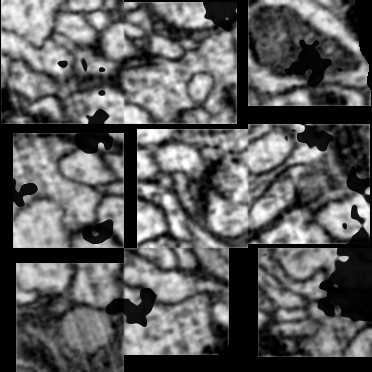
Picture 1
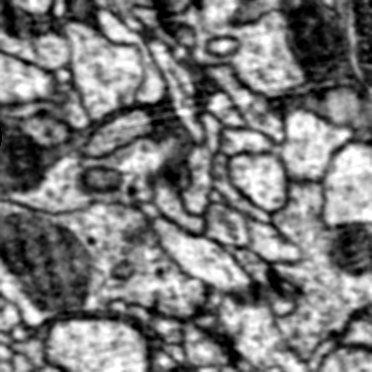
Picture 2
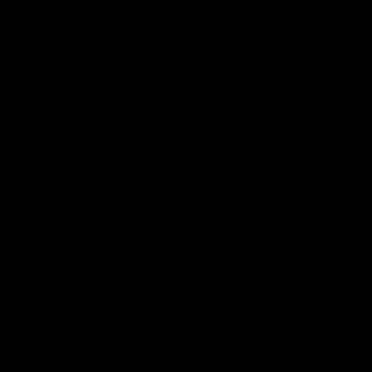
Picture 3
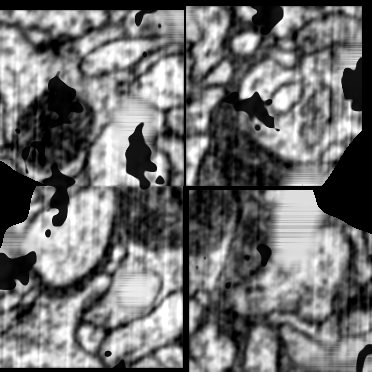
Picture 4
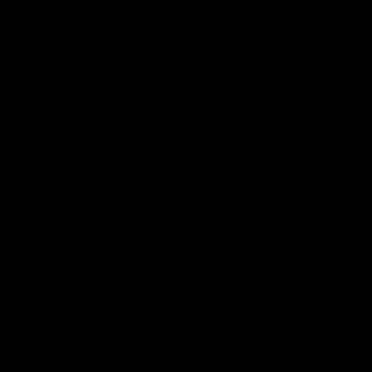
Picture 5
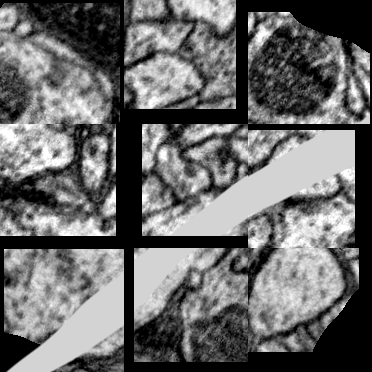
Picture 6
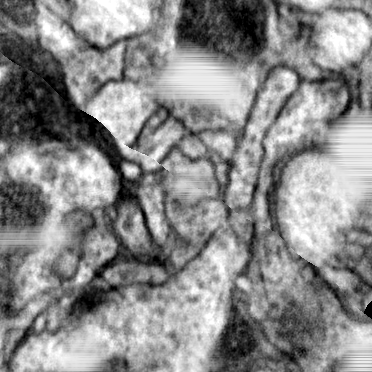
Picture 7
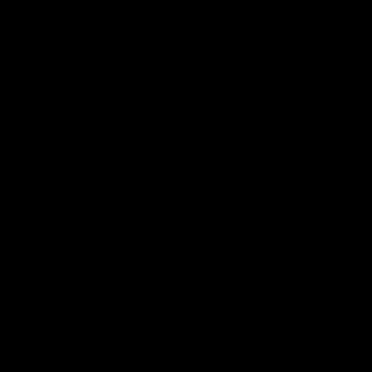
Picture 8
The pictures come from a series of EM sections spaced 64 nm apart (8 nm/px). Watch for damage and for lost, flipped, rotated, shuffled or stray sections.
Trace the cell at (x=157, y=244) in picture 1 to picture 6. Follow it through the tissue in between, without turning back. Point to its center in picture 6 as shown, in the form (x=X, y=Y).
(x=154, y=131)

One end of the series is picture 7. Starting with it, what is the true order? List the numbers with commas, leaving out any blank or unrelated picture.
7, 6, 4, 2, 1

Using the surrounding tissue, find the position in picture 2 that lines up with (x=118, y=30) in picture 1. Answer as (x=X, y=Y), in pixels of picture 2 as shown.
(x=193, y=356)

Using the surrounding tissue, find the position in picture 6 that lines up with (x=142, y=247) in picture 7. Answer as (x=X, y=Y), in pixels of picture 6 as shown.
(x=92, y=174)

